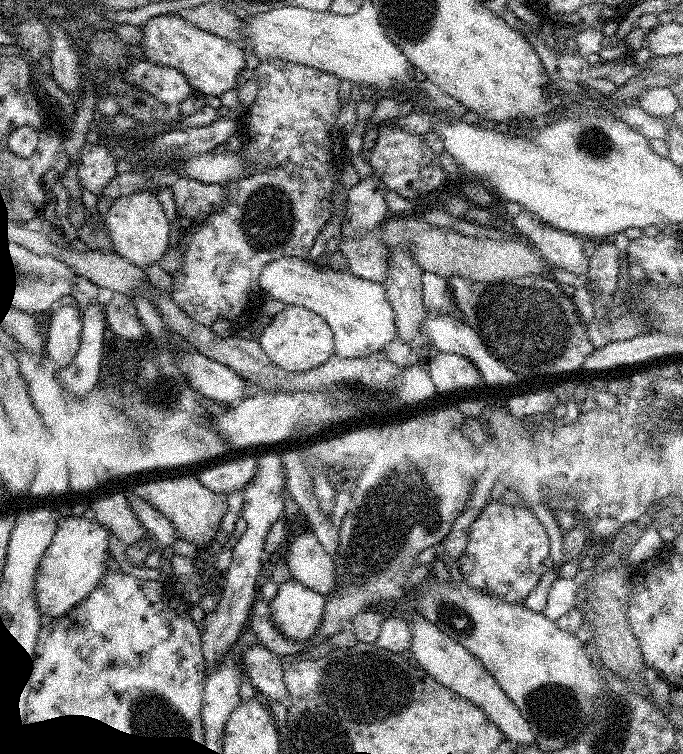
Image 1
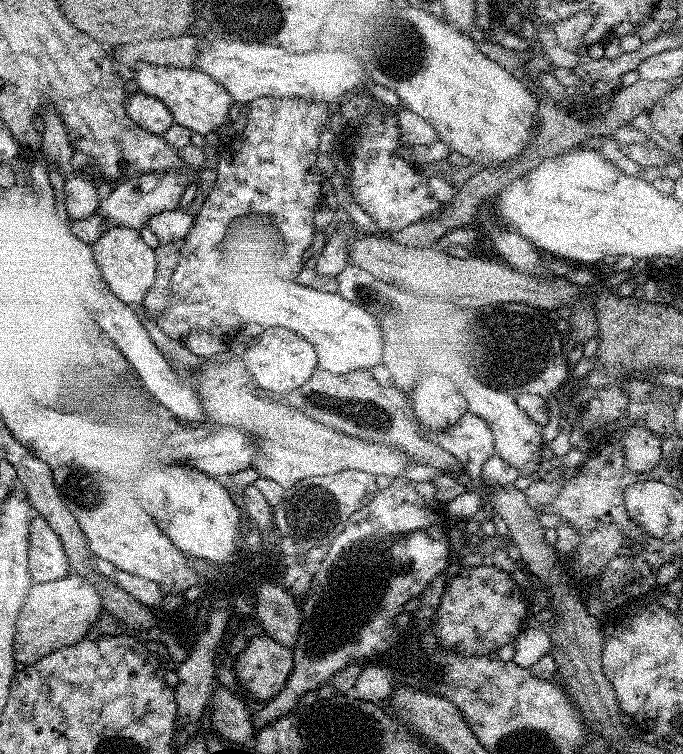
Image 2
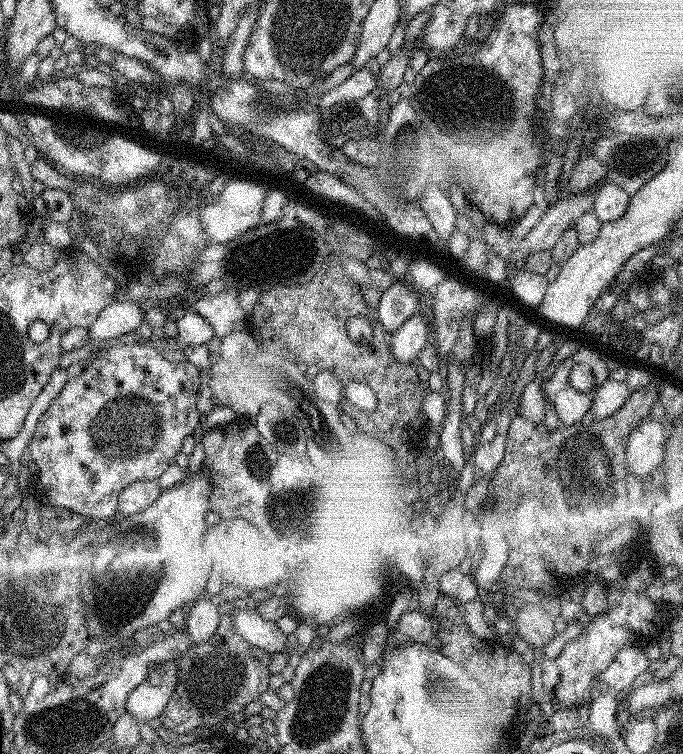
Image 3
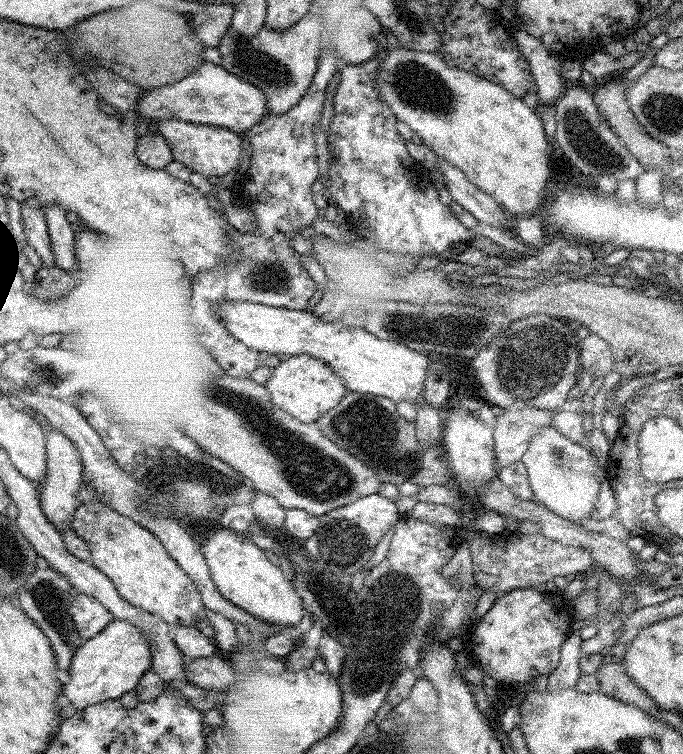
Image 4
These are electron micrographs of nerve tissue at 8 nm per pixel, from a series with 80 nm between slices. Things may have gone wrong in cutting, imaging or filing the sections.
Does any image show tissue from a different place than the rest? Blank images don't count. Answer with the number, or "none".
3

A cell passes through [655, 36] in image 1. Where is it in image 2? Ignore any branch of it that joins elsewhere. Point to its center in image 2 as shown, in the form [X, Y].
[670, 66]

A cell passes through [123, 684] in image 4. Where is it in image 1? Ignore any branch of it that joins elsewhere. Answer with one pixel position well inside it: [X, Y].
[80, 556]

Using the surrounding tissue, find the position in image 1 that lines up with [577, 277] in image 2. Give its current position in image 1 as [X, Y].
[596, 248]

